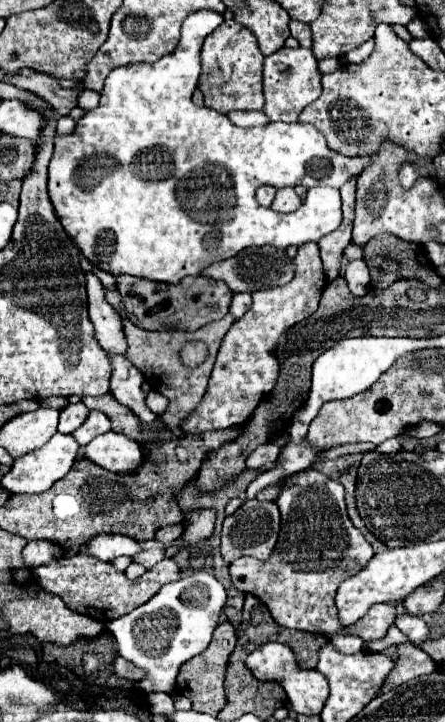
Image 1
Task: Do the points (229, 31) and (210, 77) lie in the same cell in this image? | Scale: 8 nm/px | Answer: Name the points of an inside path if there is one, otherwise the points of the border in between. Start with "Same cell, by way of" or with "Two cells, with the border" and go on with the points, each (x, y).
Same cell, by way of (209, 59)

